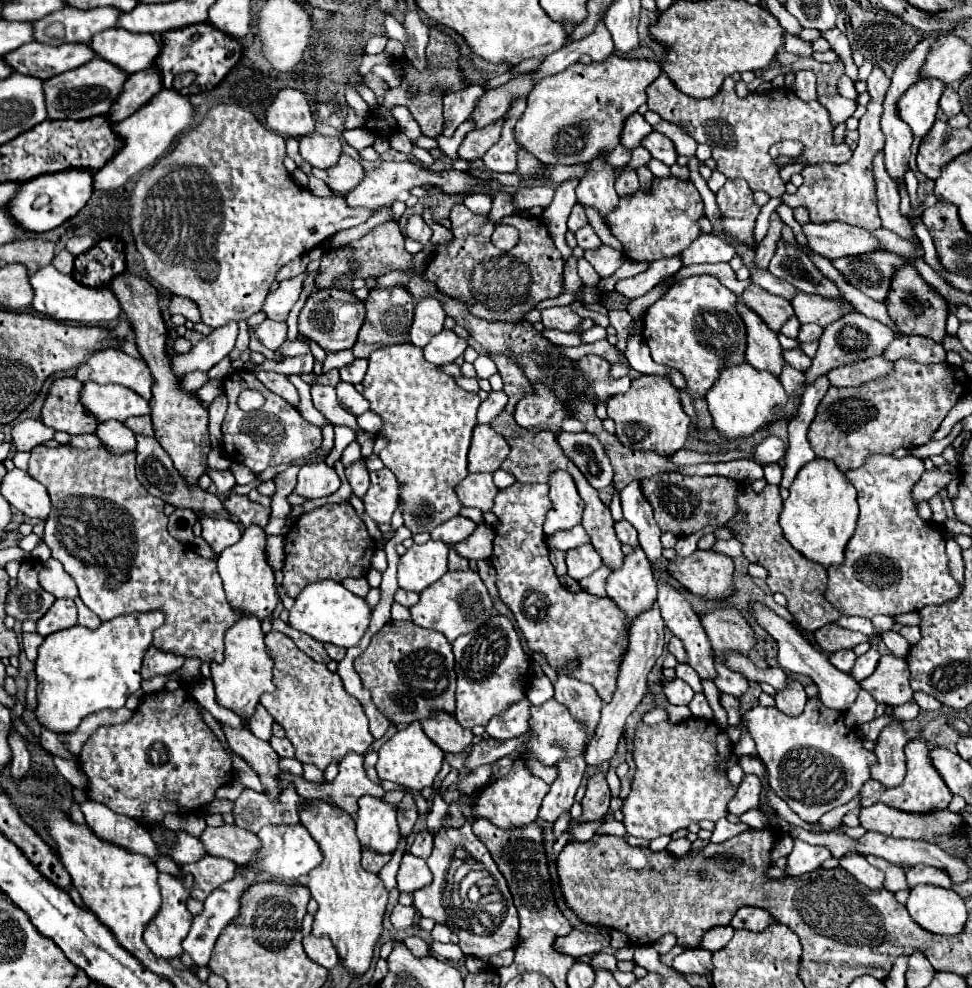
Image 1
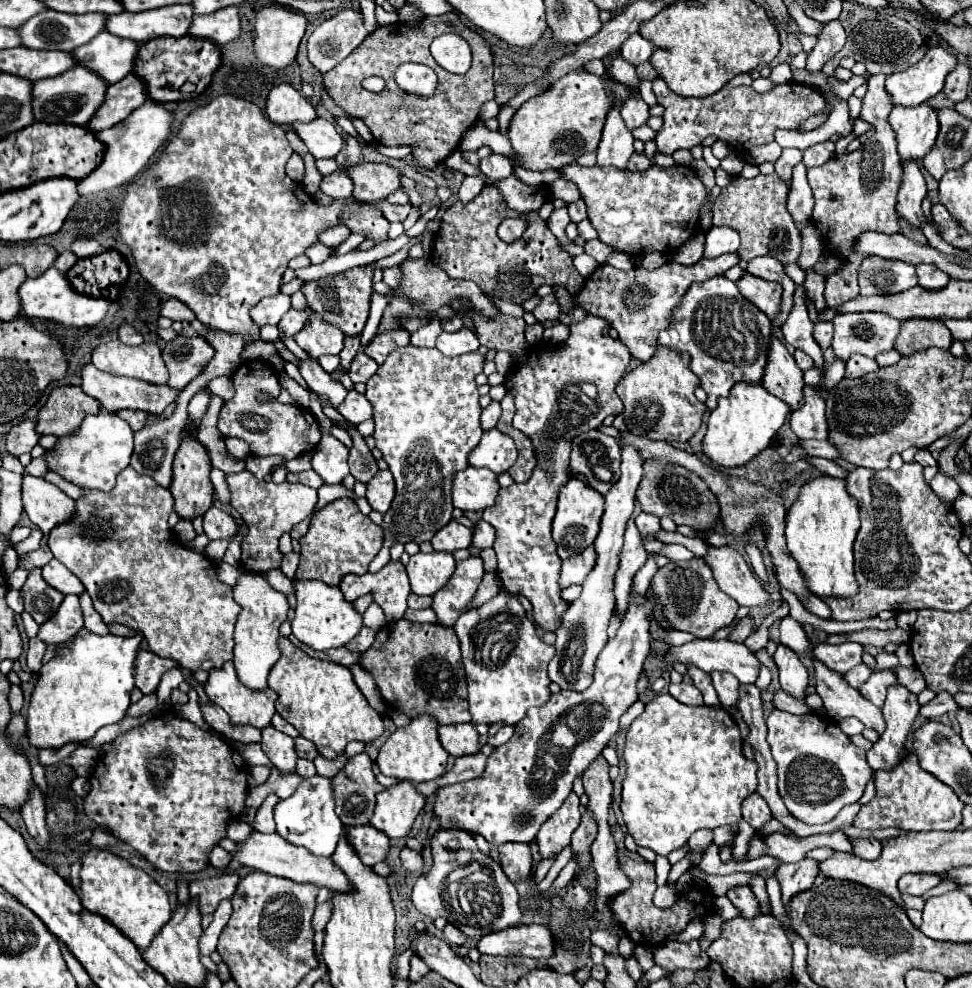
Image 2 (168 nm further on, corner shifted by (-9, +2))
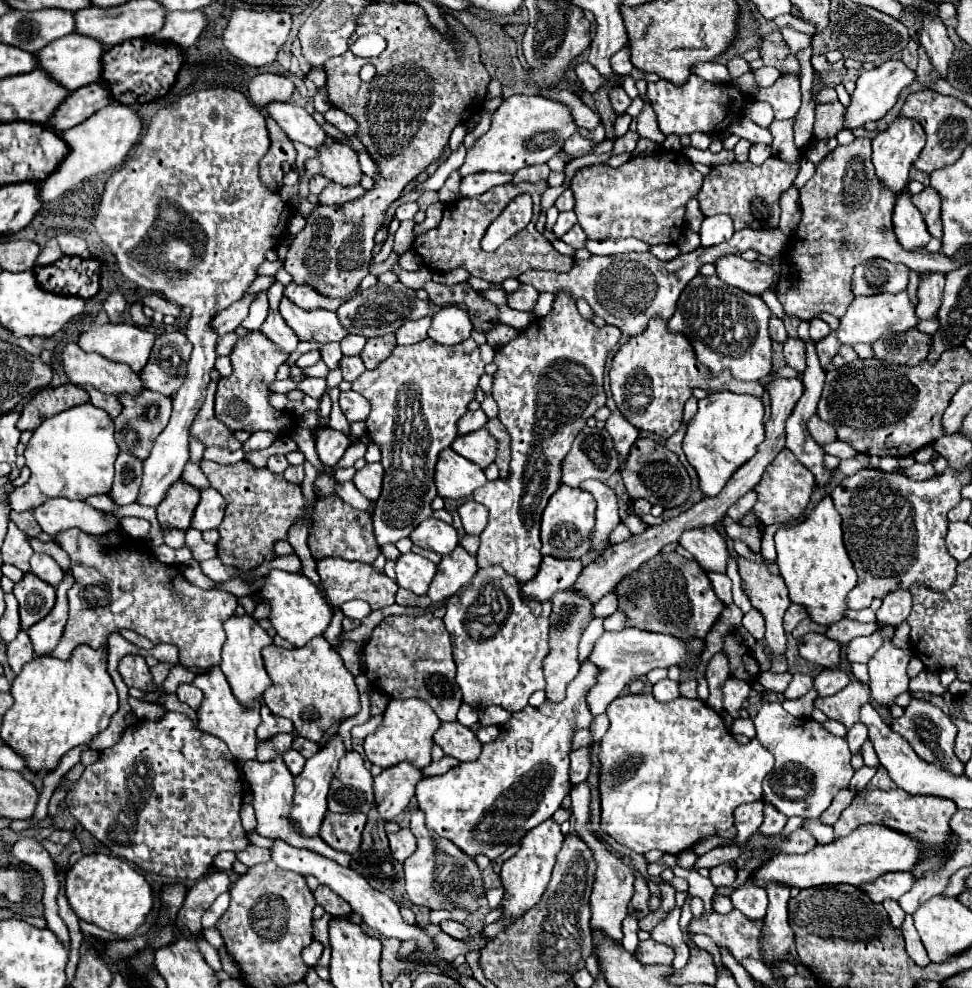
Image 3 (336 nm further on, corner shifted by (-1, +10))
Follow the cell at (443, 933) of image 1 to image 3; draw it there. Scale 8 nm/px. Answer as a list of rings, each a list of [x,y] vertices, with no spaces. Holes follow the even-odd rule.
[[[452,919],[442,921],[442,923],[440,923],[440,929],[442,929],[444,933],[448,933],[450,937],[454,937],[454,939],[466,939],[466,937],[468,937],[468,929],[466,929],[462,923],[452,921]]]

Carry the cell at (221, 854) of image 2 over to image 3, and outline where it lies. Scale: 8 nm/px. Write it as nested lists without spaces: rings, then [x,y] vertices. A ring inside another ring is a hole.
[[[222,851],[222,853],[216,855],[214,865],[216,865],[220,871],[228,871],[228,869],[232,869],[232,863],[234,863],[234,861],[236,861],[236,855],[234,855],[232,851]]]

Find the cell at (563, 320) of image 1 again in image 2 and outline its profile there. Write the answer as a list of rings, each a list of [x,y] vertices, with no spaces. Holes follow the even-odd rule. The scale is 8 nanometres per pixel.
[[[546,295],[546,297],[542,297],[540,305],[534,307],[532,315],[536,317],[536,321],[556,321],[560,315],[560,305],[554,299],[554,295]]]

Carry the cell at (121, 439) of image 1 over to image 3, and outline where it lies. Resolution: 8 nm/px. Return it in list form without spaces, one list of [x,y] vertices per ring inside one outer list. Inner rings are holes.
[[[90,403],[62,411],[34,431],[24,451],[26,465],[32,475],[30,481],[18,487],[12,497],[14,511],[32,511],[52,497],[86,499],[88,495],[108,493],[114,479],[114,461],[118,457],[118,445],[114,441],[114,419]]]

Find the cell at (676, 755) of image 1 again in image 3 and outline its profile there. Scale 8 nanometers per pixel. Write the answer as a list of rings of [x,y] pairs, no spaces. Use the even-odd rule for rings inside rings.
[[[652,693],[624,695],[606,709],[610,729],[600,749],[600,795],[602,827],[618,843],[636,853],[660,849],[678,855],[706,835],[726,831],[734,823],[734,809],[742,803],[762,799],[762,781],[774,767],[774,757],[756,739],[748,745],[736,743],[720,713],[700,699],[678,697],[668,703],[654,701]]]

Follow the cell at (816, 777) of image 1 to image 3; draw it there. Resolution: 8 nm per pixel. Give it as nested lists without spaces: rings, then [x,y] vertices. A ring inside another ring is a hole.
[[[764,703],[758,709],[758,715],[754,717],[756,727],[756,739],[774,755],[776,765],[768,773],[764,781],[764,799],[770,801],[780,813],[786,817],[804,817],[804,819],[818,819],[824,809],[830,807],[832,799],[838,795],[838,791],[848,789],[848,783],[854,775],[854,769],[850,765],[850,749],[846,739],[836,737],[824,729],[822,723],[810,719],[810,717],[792,717],[780,703]]]

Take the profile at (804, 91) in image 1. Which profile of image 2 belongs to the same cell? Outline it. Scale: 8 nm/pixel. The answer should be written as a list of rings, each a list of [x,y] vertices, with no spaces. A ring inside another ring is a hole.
[[[834,19],[834,21],[824,23],[822,33],[816,35],[816,39],[818,41],[816,41],[814,49],[808,53],[808,61],[806,61],[806,69],[810,69],[812,73],[822,71],[822,65],[844,47],[846,33],[844,33],[842,23],[838,19]]]

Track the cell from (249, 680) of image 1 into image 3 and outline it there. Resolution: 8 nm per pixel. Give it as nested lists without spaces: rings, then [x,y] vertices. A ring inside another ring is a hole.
[[[218,665],[210,667],[202,675],[196,675],[194,685],[204,691],[204,701],[198,709],[198,729],[222,739],[238,761],[256,759],[256,745],[258,745],[256,729],[260,725],[260,707],[262,707],[262,703],[254,701],[252,707],[242,705],[234,697],[232,689],[230,689],[230,685],[228,685],[228,681],[226,681],[226,677],[224,677],[224,673],[220,671]]]

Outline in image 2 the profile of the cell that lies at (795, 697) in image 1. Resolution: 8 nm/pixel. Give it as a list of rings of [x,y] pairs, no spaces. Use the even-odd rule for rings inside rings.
[[[778,643],[774,651],[774,661],[780,671],[780,687],[792,697],[804,699],[804,689],[808,687],[808,671],[798,655],[790,647]]]

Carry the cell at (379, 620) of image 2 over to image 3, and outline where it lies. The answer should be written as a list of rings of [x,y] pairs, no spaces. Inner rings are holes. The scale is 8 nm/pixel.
[[[354,599],[354,601],[348,601],[348,603],[344,603],[342,607],[342,613],[346,615],[346,617],[350,617],[350,619],[356,619],[356,621],[362,621],[364,617],[368,617],[370,615],[370,605],[366,605],[366,601],[358,601],[358,599]]]

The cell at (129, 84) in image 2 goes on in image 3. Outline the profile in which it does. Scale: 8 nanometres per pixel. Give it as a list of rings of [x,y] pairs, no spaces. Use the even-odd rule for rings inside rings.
[[[102,81],[90,83],[70,93],[68,99],[58,107],[54,117],[48,121],[48,125],[56,131],[66,131],[86,121],[96,109],[102,109],[108,103],[110,103],[110,91],[106,89],[106,85],[102,85]]]

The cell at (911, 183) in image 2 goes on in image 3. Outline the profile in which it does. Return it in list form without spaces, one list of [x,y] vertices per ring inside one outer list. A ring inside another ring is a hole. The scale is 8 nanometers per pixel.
[[[910,191],[900,193],[896,197],[894,213],[892,213],[894,233],[906,251],[912,251],[916,247],[924,247],[930,241],[930,233],[926,233],[926,225],[922,221],[922,215],[918,213],[918,209],[914,209],[910,197],[912,197]]]

